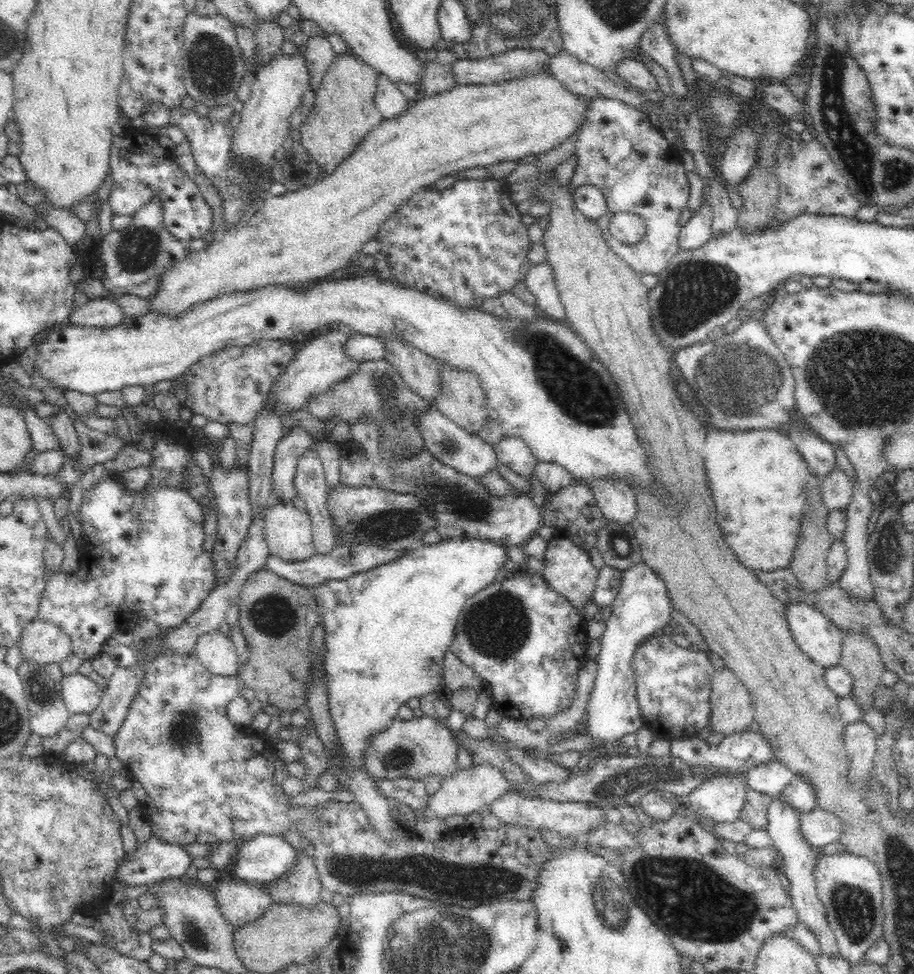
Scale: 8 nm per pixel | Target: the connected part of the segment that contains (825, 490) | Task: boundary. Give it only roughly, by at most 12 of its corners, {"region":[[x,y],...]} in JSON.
{"region":[[840,466],[820,481],[828,510],[846,509],[851,478]]}

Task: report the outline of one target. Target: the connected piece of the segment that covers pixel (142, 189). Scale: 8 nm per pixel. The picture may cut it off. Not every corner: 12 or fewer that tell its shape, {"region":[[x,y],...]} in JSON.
{"region":[[131,126],[113,137],[112,212],[161,192],[163,222],[203,238],[212,210],[173,151]]}

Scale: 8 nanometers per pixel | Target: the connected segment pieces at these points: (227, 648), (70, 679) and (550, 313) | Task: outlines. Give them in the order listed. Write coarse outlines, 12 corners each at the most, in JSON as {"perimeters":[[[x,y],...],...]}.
{"perimeters":[[[199,636],[193,654],[211,674],[238,674],[235,644]],[[64,676],[67,711],[92,712],[103,695],[88,677]],[[545,262],[531,265],[524,281],[547,316],[565,312]]]}

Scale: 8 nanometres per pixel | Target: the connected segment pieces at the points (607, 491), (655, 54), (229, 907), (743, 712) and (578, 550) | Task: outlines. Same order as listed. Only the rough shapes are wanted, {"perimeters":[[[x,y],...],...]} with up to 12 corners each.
{"perimeters":[[[626,481],[590,483],[609,522],[632,524],[636,494]],[[660,23],[640,35],[639,46],[666,69],[674,92],[684,83],[674,59],[676,49]],[[234,875],[212,892],[233,928],[273,904],[265,885]],[[732,670],[716,671],[711,734],[745,731],[755,702]],[[569,539],[549,540],[543,577],[578,610],[599,572]]]}

